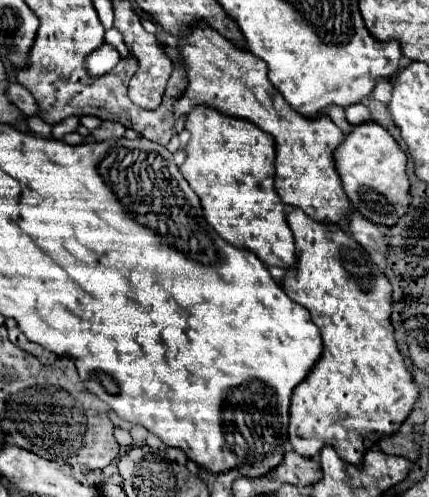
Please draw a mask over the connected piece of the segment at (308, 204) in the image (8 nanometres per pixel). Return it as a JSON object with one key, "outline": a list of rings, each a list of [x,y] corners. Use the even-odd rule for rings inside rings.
{"outline":[[[197,24],[189,36],[177,38],[177,42],[181,58],[185,60],[189,86],[183,96],[175,100],[175,116],[189,114],[195,106],[209,106],[227,116],[257,124],[257,128],[275,138],[275,190],[281,200],[301,208],[313,220],[343,226],[353,208],[335,168],[335,150],[343,144],[345,136],[329,116],[323,116],[321,120],[305,120],[305,116],[297,116],[297,112],[285,104],[281,92],[269,82],[265,62],[251,52],[235,48],[207,24]]]}

